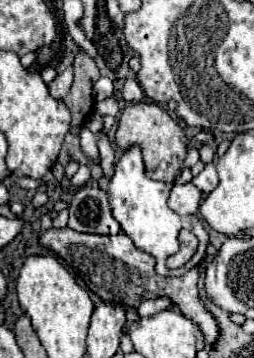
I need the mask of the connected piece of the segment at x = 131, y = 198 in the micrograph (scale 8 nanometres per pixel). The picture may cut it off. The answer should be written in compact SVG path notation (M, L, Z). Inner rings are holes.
M138 145L130 147L128 151L124 151L124 155L118 159L114 175L110 179L110 187L108 187L108 195L110 195L110 207L112 207L112 215L114 219L120 223L122 231L134 241L134 245L146 253L150 253L156 259L156 271L160 275L174 275L168 267L166 267L166 257L174 255L178 251L178 231L182 227L188 227L192 233L196 233L200 247L196 251L196 255L192 257L192 261L188 261L188 269L198 265L204 255L206 255L206 247L208 247L208 233L204 231L200 219L196 215L178 215L174 213L166 201L170 197L170 183L160 183L160 181L152 181L150 177L146 177L144 173L144 161L142 161L142 153L138 149Z

